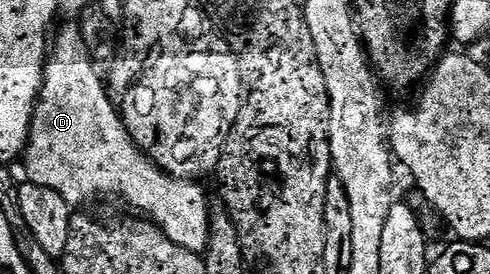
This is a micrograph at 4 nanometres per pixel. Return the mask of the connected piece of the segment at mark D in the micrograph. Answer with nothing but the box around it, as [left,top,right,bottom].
[23,26,211,252]

